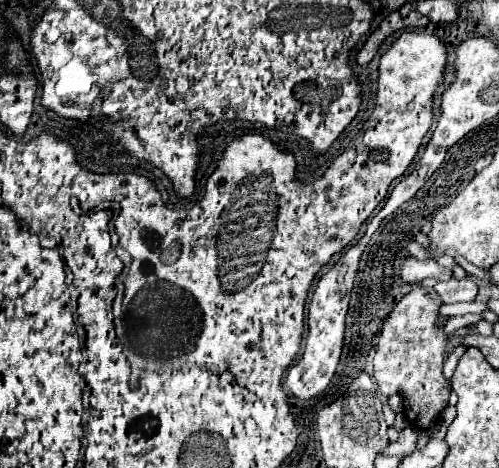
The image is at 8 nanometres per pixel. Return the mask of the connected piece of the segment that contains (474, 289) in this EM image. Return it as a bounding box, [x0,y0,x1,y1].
[436,277,478,303]

